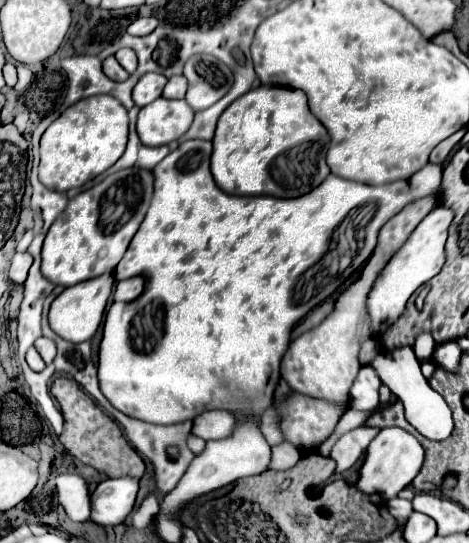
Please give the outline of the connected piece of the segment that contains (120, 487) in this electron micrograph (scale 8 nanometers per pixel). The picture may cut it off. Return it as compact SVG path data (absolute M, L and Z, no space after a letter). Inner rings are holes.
M109 478L91 494L91 516L101 526L117 526L131 514L139 482L135 478Z

